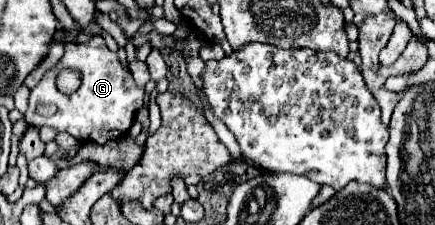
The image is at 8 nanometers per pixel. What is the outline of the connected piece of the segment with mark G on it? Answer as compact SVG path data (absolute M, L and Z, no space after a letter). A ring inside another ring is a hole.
M95 35L87 43L65 45L65 55L59 59L59 63L43 75L39 85L35 85L31 89L28 108L25 111L25 121L35 127L47 125L57 131L65 131L65 133L77 137L79 141L105 143L109 139L119 139L129 131L141 105L143 105L143 89L137 87L131 73L127 73L121 67L117 53L113 53L105 45L105 39L101 35ZM63 69L73 69L73 71L81 73L81 85L71 95L61 93L55 85L57 75ZM33 97L35 97L35 104L33 104ZM37 103L39 105L51 105L51 103L57 105L57 113L53 117L41 117L36 112ZM87 119L89 119L89 125L87 125Z

